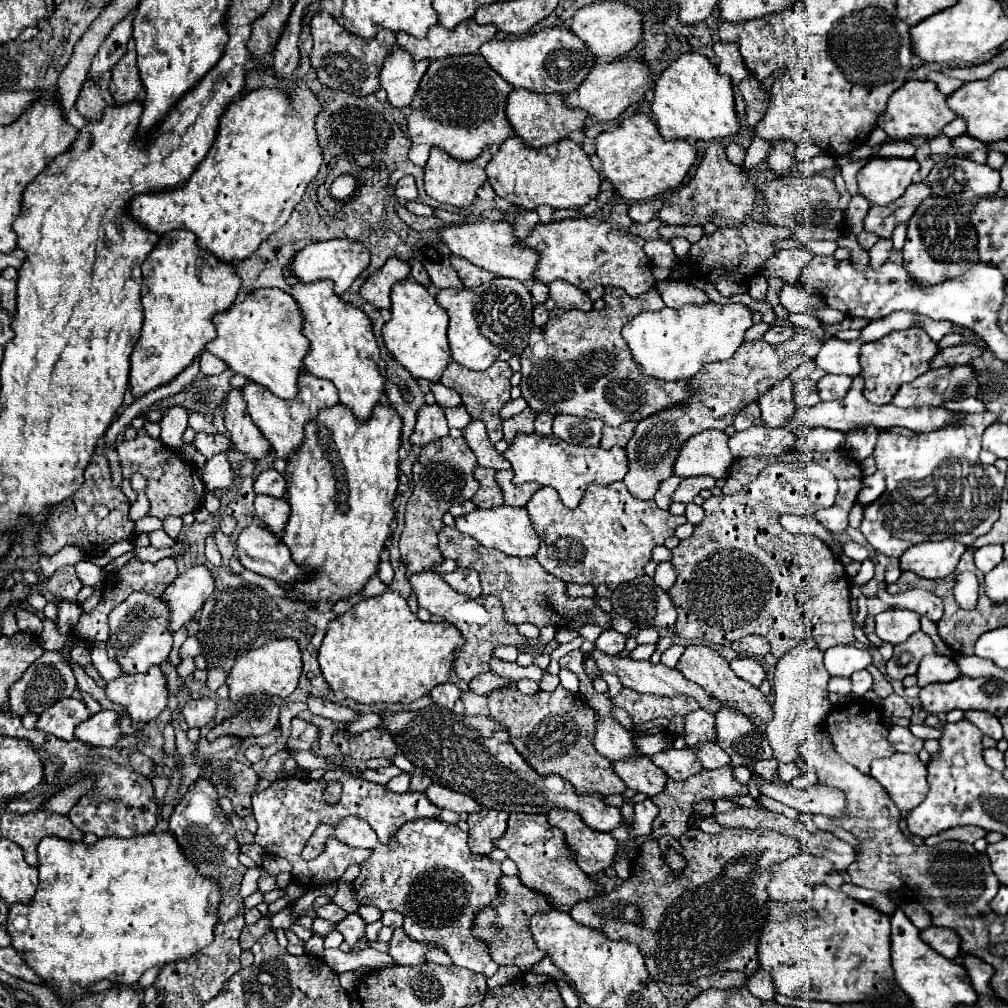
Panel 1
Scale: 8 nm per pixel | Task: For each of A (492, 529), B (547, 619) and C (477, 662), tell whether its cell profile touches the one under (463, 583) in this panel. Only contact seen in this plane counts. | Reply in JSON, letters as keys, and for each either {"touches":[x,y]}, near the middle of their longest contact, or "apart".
{"A":"apart","B":{"touches":[477,573]},"C":{"touches":[458,591]}}

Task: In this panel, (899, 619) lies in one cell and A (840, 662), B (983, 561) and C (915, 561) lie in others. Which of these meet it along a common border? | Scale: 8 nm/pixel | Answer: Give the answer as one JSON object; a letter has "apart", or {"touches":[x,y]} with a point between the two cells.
{"A":"apart","B":"apart","C":"apart"}

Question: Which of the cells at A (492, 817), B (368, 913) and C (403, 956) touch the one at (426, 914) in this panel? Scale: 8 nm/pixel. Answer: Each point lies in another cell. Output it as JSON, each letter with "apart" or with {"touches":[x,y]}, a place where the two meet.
{"A":{"touches":[470,849]},"B":{"touches":[373,907]},"C":{"touches":[421,940]}}

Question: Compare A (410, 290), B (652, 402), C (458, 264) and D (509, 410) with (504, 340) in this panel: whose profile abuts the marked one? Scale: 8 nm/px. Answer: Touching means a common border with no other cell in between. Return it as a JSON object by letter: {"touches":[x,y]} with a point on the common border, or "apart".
{"A":{"touches":[447,326]},"B":{"touches":[528,340]},"C":{"touches":[480,285]},"D":"apart"}

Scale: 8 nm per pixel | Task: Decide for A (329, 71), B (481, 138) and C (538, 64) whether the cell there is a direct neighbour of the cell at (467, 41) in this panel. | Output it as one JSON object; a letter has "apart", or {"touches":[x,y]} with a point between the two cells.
{"A":{"touches":[395,39]},"B":{"touches":[454,55]},"C":{"touches":[484,43]}}

